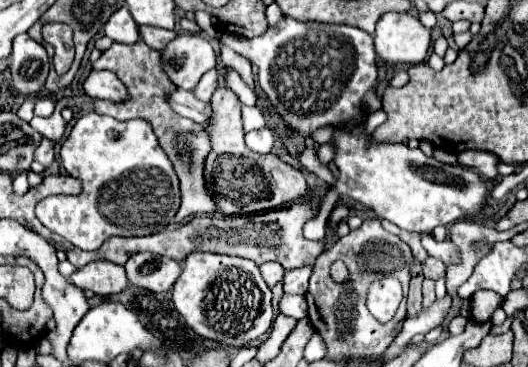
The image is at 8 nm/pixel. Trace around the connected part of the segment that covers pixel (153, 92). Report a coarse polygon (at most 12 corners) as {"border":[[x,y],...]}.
{"border":[[144,41],[112,43],[92,69],[128,89],[96,113],[148,121],[180,179],[176,221],[214,213],[200,125],[164,103],[174,87]]}

